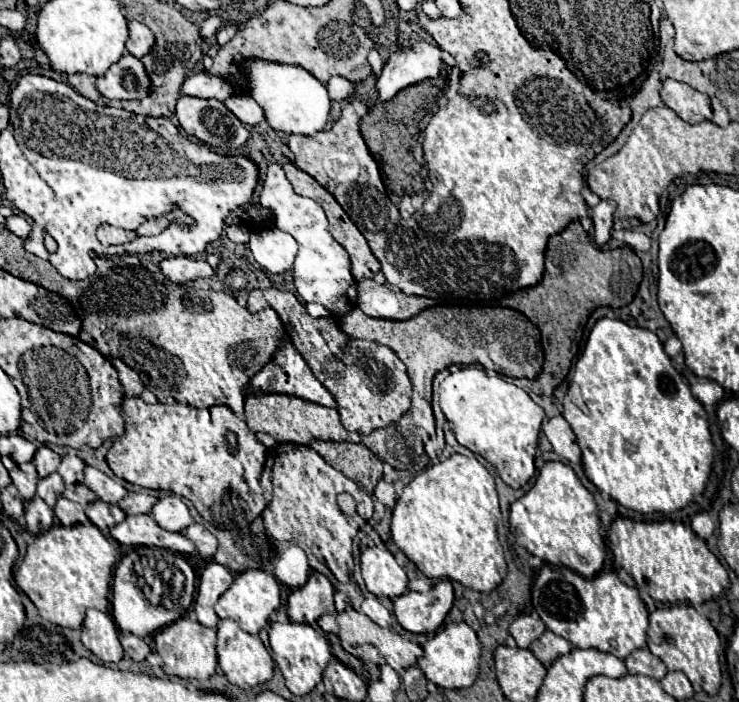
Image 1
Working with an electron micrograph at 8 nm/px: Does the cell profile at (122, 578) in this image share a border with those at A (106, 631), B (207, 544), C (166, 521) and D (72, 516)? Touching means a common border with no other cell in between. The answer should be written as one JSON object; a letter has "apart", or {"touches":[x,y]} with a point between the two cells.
{"A":{"touches":[114,621]},"B":"apart","C":"apart","D":"apart"}

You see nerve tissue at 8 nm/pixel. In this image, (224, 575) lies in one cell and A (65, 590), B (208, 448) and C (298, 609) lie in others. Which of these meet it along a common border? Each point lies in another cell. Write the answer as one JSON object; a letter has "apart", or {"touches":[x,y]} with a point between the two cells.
{"A":"apart","B":"apart","C":"apart"}

